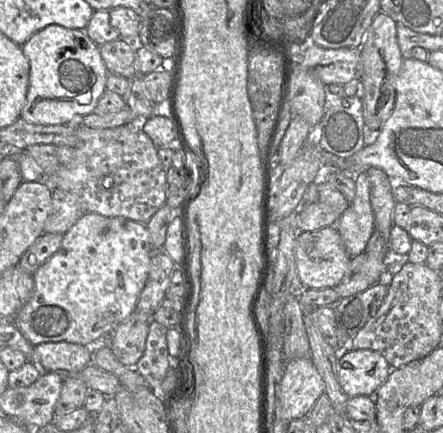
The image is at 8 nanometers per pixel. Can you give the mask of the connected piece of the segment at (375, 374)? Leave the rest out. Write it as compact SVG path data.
M370 349L347 352L338 361L339 383L348 397L374 396L391 370L384 356Z

